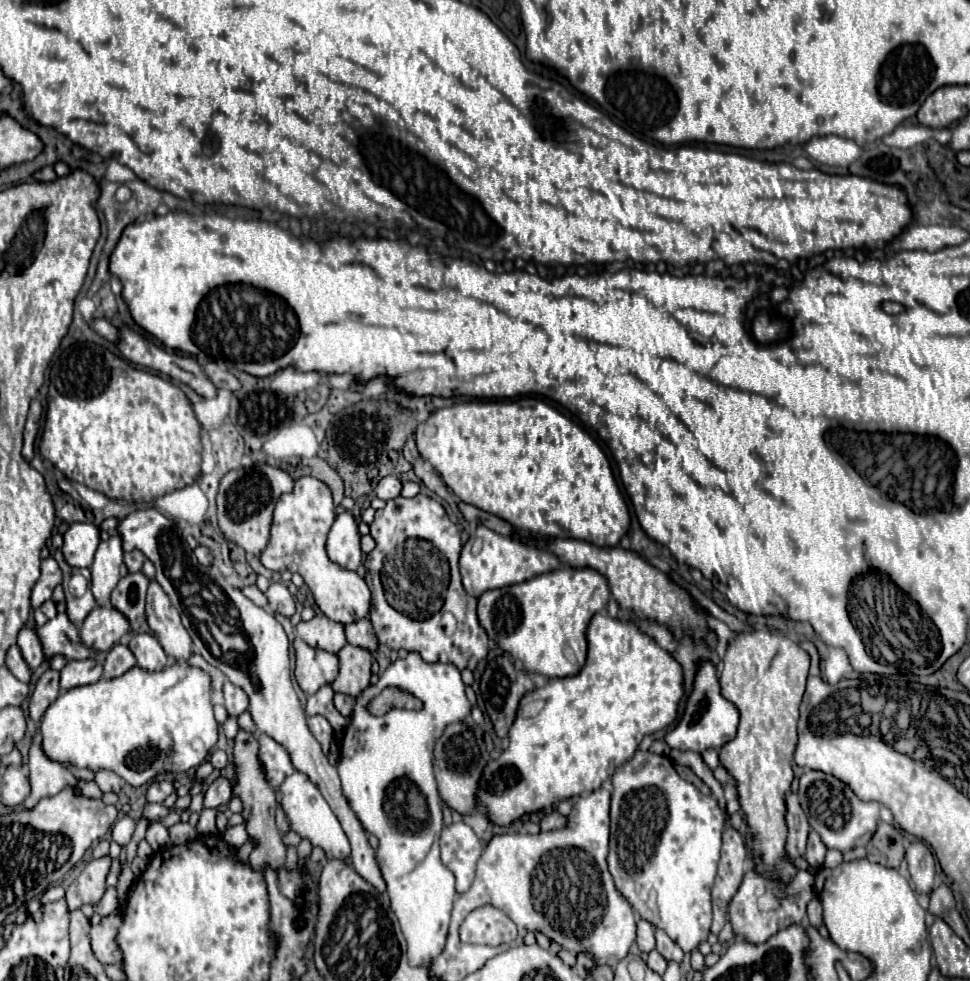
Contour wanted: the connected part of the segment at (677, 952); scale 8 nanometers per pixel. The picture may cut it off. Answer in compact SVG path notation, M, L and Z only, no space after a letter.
M654 928L654 932L656 932L656 950L658 950L666 960L676 960L676 962L680 962L682 956L684 956L682 948L680 948L672 938L668 938L668 934L666 934L664 930Z

